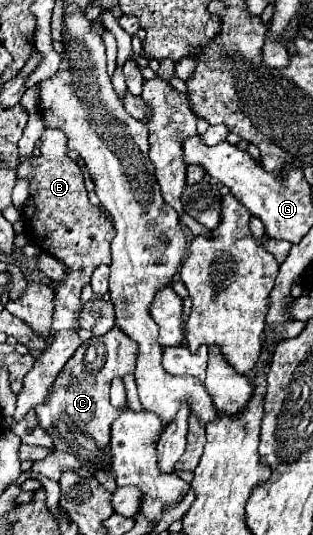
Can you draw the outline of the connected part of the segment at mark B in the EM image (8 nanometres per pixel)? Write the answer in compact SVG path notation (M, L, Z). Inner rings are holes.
M45 129L41 135L41 157L25 159L21 157L21 167L17 177L33 175L31 193L23 207L27 233L31 241L43 249L43 253L63 261L71 271L65 281L55 283L55 313L53 313L53 333L61 329L77 329L77 313L81 309L81 289L91 281L91 273L99 265L109 265L111 253L109 245L113 239L113 223L101 207L91 205L85 189L85 179L81 167L67 157L67 135L61 129Z

